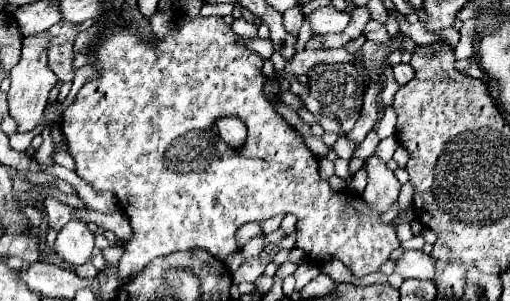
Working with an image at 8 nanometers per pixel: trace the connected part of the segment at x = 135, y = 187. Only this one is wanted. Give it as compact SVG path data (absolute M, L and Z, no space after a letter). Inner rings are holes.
M180 16L176 26L170 28L170 32L160 40L154 42L154 46L144 44L144 40L140 38L138 30L128 28L128 26L116 26L116 24L108 24L102 30L102 40L100 44L94 48L94 52L90 52L90 56L96 58L94 66L100 72L100 78L86 82L80 92L76 94L74 102L66 108L64 116L62 116L62 134L68 140L70 146L70 156L76 160L76 174L90 182L98 192L110 190L118 196L126 216L130 218L130 224L134 228L134 238L124 246L124 256L120 260L118 272L120 278L124 282L128 282L128 278L140 274L148 262L152 262L158 256L166 256L178 250L192 250L192 248L204 248L210 254L214 254L216 258L224 260L228 254L238 250L238 244L234 240L236 232L240 226L248 224L248 222L262 222L266 218L272 218L276 214L296 214L297 217L297 239L296 246L306 252L308 258L312 260L332 260L338 258L342 260L354 276L366 276L372 272L378 272L380 266L390 258L390 252L396 250L400 246L400 240L396 238L396 222L392 224L384 224L380 220L378 214L374 214L374 210L356 194L342 194L342 192L332 192L328 182L320 178L318 174L318 160L316 156L308 150L308 146L304 144L304 140L298 136L298 132L288 126L288 122L274 110L274 106L268 102L268 98L264 96L264 74L262 74L262 64L264 60L256 54L246 50L244 46L236 44L236 34L232 32L232 28L218 16L210 16L210 18L188 18L188 16ZM222 116L236 116L240 118L246 128L248 128L248 138L244 142L244 146L240 148L230 148L224 140L218 138L216 134L216 120Z

